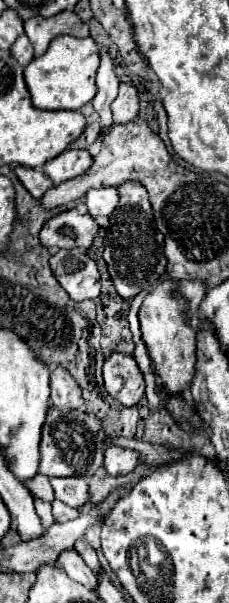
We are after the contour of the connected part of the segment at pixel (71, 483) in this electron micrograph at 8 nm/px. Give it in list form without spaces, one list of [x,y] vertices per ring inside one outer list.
[[[52,478],[50,480],[56,500],[72,506],[82,508],[90,502],[90,488],[84,478]]]

